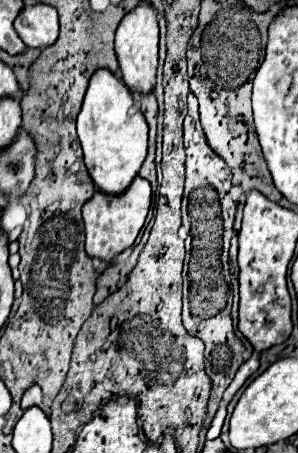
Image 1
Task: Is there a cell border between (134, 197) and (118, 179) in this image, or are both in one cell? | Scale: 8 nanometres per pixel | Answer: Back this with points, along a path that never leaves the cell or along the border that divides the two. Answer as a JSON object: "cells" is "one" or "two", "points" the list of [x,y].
{"cells":"two","points":[[96,191],[107,196],[120,196],[127,191],[127,188],[129,188],[138,175]]}

